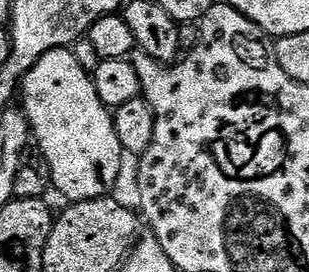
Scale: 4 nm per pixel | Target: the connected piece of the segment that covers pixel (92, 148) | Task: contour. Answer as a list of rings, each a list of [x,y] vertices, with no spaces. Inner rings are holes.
[[[73,50],[44,53],[26,74],[20,88],[20,107],[32,128],[37,150],[48,161],[50,182],[70,203],[105,199],[118,183],[124,152],[116,137],[111,108],[100,101],[91,72],[76,61]]]

